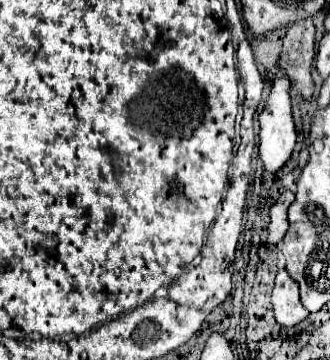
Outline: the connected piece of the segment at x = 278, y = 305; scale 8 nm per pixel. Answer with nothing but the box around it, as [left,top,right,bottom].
[273,270,309,328]

